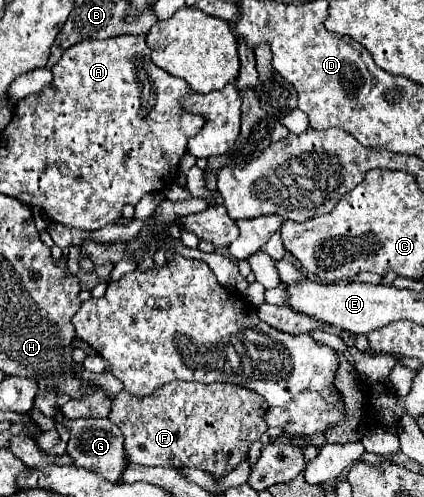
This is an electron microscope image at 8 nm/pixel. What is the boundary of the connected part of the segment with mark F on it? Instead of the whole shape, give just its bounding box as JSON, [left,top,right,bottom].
[108,381,268,477]

